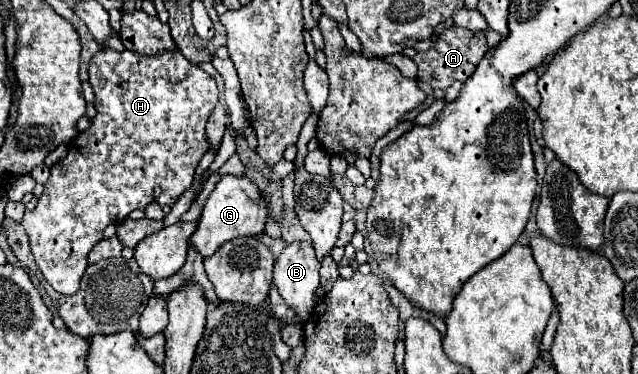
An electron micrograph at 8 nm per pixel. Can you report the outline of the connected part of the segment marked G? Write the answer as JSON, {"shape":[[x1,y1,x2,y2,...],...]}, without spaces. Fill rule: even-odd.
{"shape":[[224,175,216,189,212,191,210,199,206,201,202,215,198,219,196,231,190,235,188,243,190,247,196,247,196,251,206,259,210,257,222,243,234,239,234,237,248,237,258,235,264,231,264,221,268,217,268,205,260,193,260,189,248,179,248,177,234,177]]}

